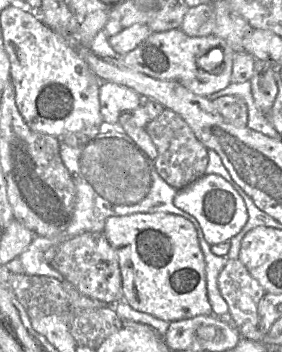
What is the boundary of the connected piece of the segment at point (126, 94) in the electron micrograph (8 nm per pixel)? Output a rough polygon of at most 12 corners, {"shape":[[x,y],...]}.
{"shape":[[100,82],[103,127],[118,127],[122,112],[141,105],[135,91]]}

